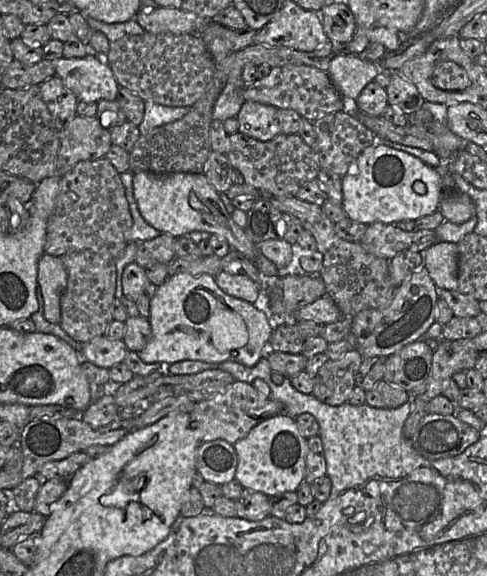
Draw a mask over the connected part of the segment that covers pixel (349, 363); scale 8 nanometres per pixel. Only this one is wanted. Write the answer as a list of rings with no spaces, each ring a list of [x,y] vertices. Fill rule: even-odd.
[[[351,349],[338,359],[328,359],[314,376],[312,394],[330,406],[340,406],[350,399],[364,358]]]

